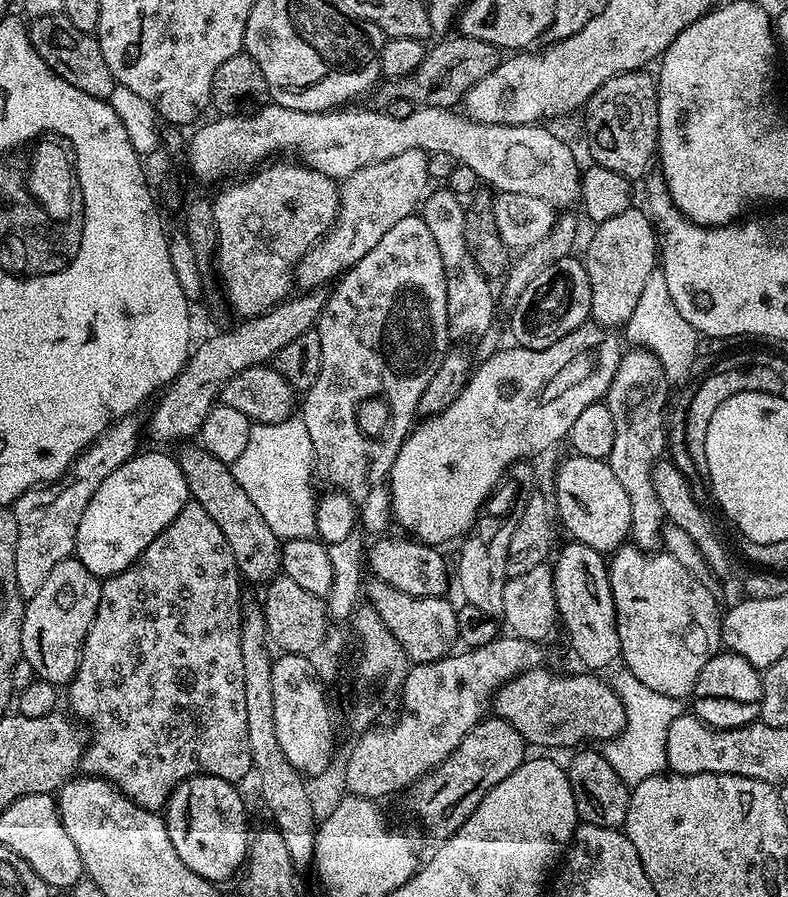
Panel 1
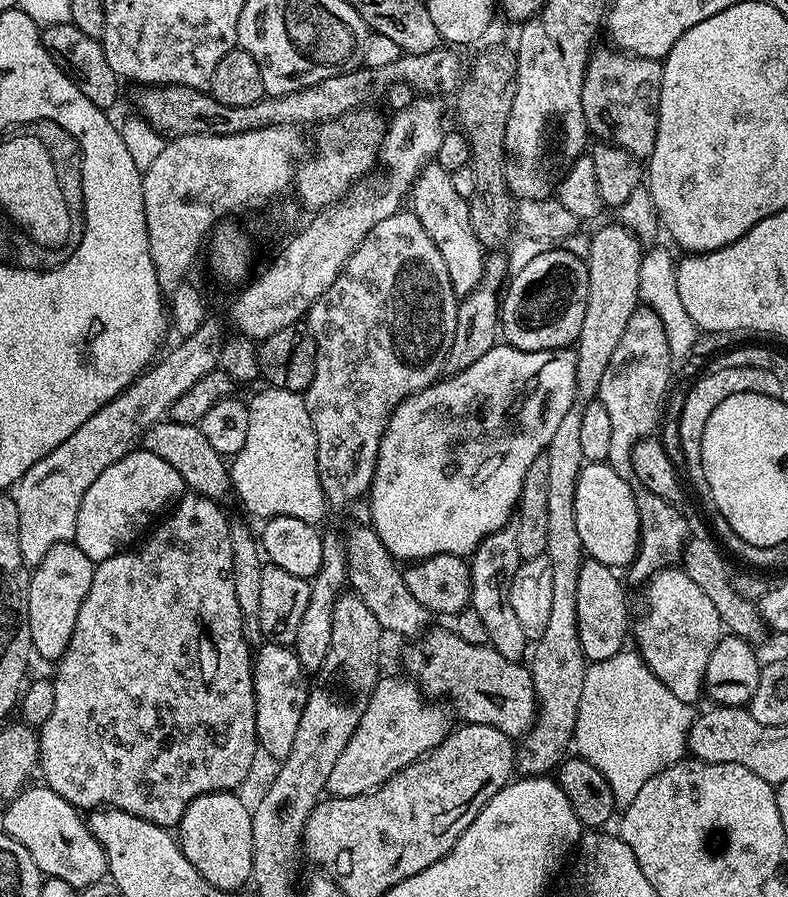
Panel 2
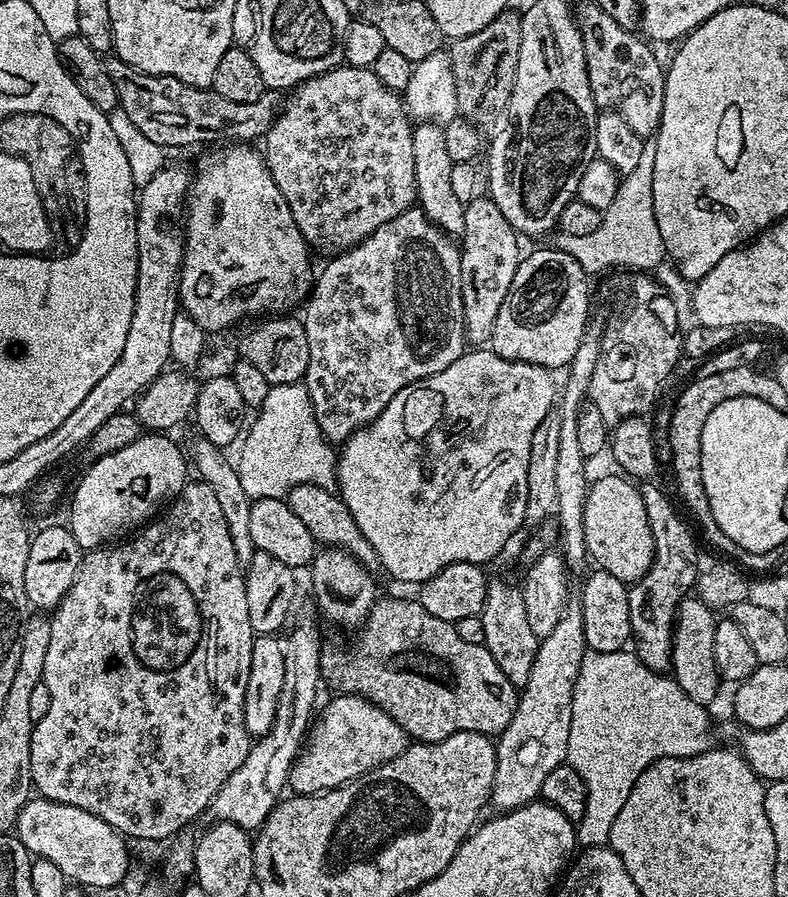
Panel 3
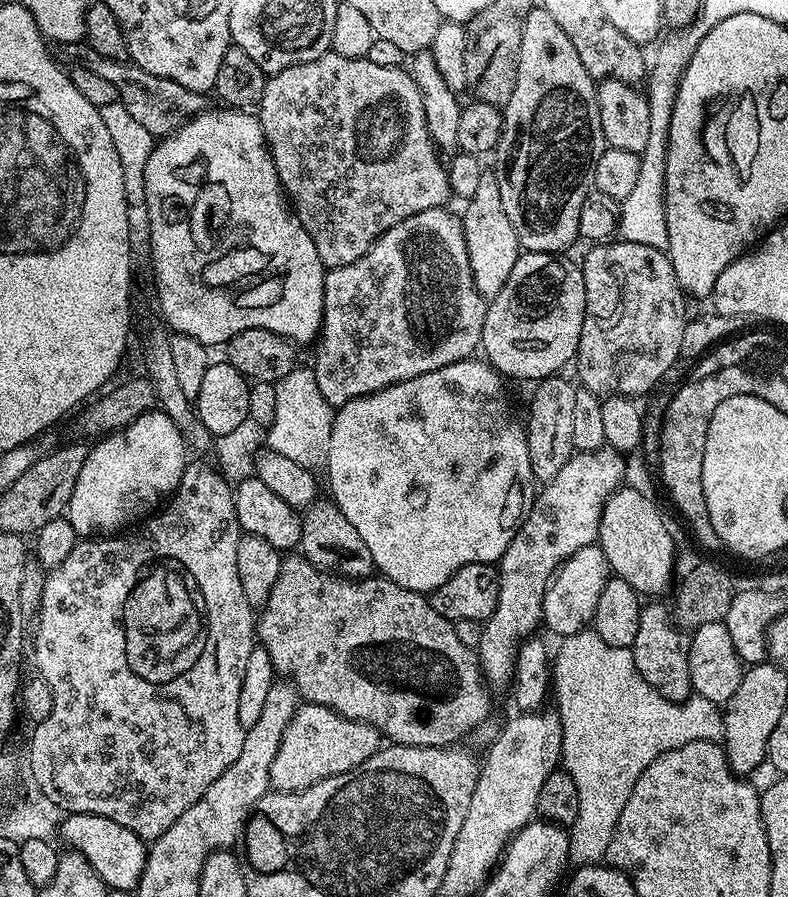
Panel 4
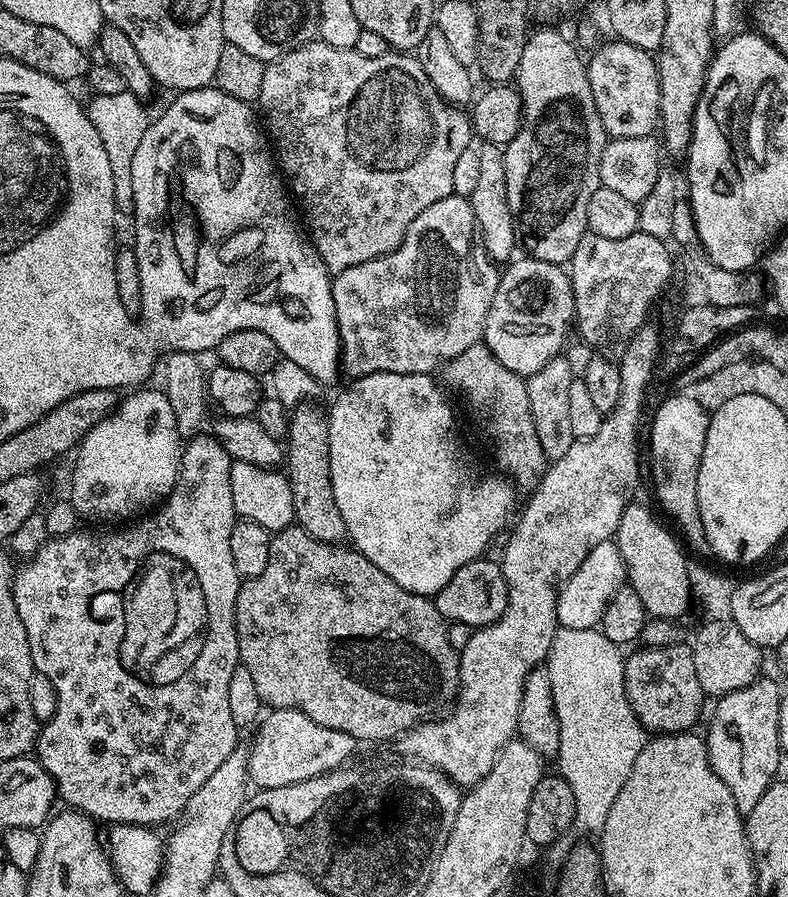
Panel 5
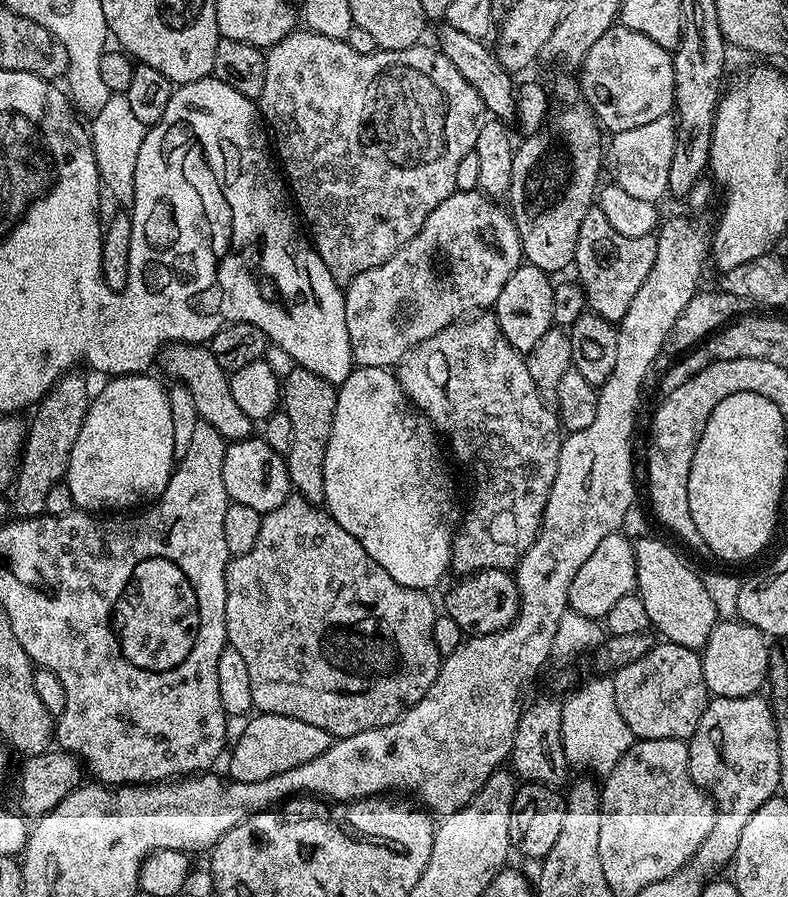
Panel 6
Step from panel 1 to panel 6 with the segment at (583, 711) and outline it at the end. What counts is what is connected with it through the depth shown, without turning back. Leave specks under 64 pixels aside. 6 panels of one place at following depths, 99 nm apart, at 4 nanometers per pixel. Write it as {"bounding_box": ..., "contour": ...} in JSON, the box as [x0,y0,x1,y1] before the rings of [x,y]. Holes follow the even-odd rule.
{"bounding_box":[226,494,442,738],"contour":[[[290,494],[278,510],[270,510],[261,515],[262,530],[258,534],[258,542],[254,542],[254,550],[241,556],[229,559],[226,570],[226,634],[228,644],[242,659],[250,674],[250,690],[252,691],[252,706],[257,713],[269,712],[282,714],[286,718],[298,718],[298,722],[310,722],[310,726],[319,726],[334,738],[362,734],[362,730],[374,730],[382,726],[390,726],[404,713],[412,708],[434,686],[440,673],[442,659],[438,646],[434,642],[432,627],[438,615],[438,608],[432,605],[432,600],[423,588],[402,586],[366,554],[366,550],[350,535],[323,507],[311,504],[301,496]]]}

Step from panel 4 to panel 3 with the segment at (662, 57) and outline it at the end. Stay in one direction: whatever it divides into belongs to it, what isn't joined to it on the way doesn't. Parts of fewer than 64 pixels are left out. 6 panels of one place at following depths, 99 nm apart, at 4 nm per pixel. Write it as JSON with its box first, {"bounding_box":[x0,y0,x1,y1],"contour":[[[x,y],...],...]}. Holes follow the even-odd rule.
{"bounding_box":[552,140,667,276],"contour":[[[654,140],[644,142],[641,160],[629,175],[621,177],[618,192],[614,194],[610,206],[603,209],[603,220],[593,234],[575,237],[574,234],[560,232],[555,235],[555,240],[552,240],[553,247],[562,253],[570,254],[590,276],[595,276],[608,266],[650,272],[665,261],[667,252],[665,243],[662,242],[662,234],[659,233],[653,202],[656,150],[657,144]]]}

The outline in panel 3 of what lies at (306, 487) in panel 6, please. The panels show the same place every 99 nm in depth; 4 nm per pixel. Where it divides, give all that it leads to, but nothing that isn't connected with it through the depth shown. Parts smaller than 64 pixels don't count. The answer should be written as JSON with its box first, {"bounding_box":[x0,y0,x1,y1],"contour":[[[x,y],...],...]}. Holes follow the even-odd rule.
{"bounding_box":[310,546,378,629],"contour":[[[331,546],[321,547],[317,551],[312,557],[310,571],[312,571],[312,592],[316,595],[314,604],[319,613],[340,628],[359,629],[378,599],[373,573],[346,549]]]}

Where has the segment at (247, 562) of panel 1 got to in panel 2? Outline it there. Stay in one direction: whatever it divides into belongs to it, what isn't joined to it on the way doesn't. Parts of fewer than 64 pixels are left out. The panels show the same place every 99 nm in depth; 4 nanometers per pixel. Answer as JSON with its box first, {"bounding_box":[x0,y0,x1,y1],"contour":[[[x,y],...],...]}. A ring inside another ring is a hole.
{"bounding_box":[142,420,232,500],"contour":[[[173,420],[160,421],[144,432],[142,446],[145,451],[157,454],[163,461],[172,465],[183,478],[185,487],[195,495],[222,500],[222,497],[231,491],[232,474],[227,461],[205,438],[199,425],[178,423]]]}

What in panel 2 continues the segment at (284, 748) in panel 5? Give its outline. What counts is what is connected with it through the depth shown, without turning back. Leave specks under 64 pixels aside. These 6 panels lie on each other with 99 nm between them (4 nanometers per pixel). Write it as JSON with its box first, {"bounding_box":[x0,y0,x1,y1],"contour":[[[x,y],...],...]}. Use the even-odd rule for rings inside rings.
{"bounding_box":[327,675,449,798],"contour":[[[381,675],[373,686],[358,728],[350,742],[346,742],[346,750],[338,754],[334,770],[330,770],[327,791],[332,796],[350,798],[374,791],[379,784],[386,783],[418,757],[437,748],[448,736],[449,709],[425,696],[415,680],[400,676]]]}

